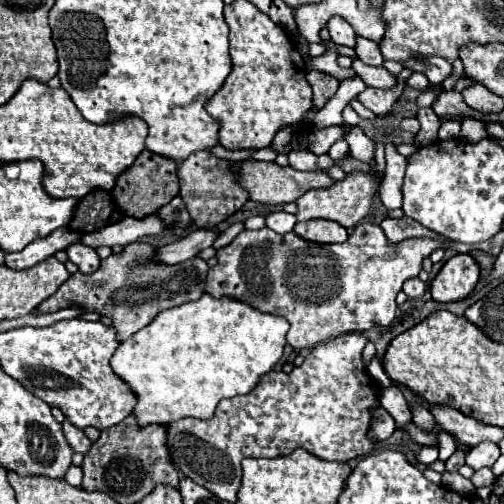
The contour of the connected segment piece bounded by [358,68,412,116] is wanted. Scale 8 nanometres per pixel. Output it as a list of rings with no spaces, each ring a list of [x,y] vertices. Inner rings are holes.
[[[404,68],[398,76],[396,76],[396,86],[390,90],[378,90],[378,88],[366,88],[358,98],[360,102],[372,110],[376,116],[388,116],[394,112],[396,102],[402,98],[404,88],[406,88],[406,80],[412,76],[412,70]]]

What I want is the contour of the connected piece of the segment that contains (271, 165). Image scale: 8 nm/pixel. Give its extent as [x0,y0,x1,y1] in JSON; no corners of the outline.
[238,162,334,204]

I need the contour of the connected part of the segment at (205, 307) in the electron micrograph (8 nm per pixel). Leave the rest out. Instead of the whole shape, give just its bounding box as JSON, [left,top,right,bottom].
[110,294,288,426]

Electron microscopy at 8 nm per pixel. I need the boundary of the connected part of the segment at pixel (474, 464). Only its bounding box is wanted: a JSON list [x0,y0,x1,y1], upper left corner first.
[466,442,500,470]

